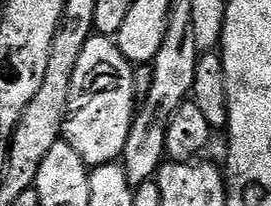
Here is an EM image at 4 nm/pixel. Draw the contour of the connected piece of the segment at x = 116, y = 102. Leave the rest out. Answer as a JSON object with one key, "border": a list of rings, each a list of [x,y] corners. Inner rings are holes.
{"border":[[[94,33],[83,44],[83,52],[79,52],[75,94],[78,99],[81,97],[81,103],[78,106],[76,103],[75,109],[65,119],[63,140],[71,148],[75,148],[75,152],[79,152],[79,156],[90,168],[106,166],[108,162],[117,162],[125,153],[127,138],[133,127],[133,115],[139,109],[136,86],[133,83],[134,73],[134,63],[126,60],[123,52],[119,52],[116,41],[112,37]]]}

